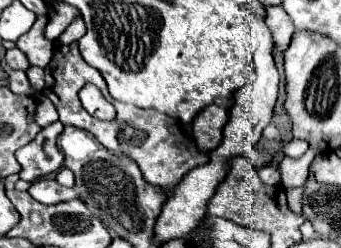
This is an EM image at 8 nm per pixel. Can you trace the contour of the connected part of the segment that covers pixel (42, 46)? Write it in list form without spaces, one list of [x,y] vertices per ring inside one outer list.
[[[38,16],[32,28],[18,38],[18,42],[22,42],[20,48],[30,58],[30,64],[40,66],[40,68],[48,66],[48,60],[52,60],[52,48],[54,48],[52,40],[44,40],[46,38],[44,26],[46,26],[46,16]]]

